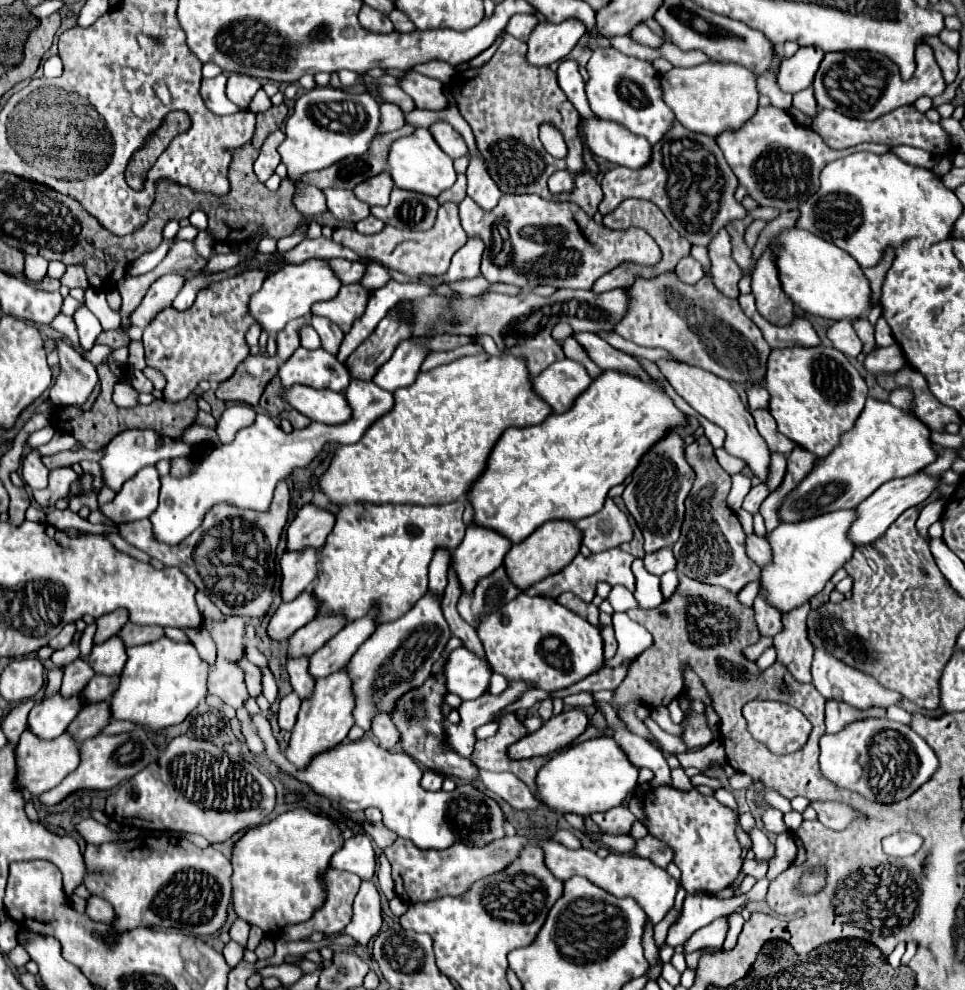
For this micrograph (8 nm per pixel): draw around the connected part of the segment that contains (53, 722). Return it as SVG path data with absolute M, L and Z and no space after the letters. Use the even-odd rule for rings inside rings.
M81 691L71 697L63 697L61 693L45 697L31 709L29 729L41 739L59 737L69 727L69 723L79 715L83 705L85 699Z

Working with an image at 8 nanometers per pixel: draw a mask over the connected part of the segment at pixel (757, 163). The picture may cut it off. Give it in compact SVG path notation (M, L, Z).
M757 107L755 115L743 123L739 129L723 131L715 137L717 145L725 153L727 163L735 171L741 185L747 187L749 197L753 197L763 207L775 207L779 211L797 209L803 201L807 201L819 189L819 173L821 169L845 155L855 151L871 151L871 153L889 153L889 145L877 143L861 143L843 151L835 151L823 143L823 139L809 127L795 125L787 111L769 107Z

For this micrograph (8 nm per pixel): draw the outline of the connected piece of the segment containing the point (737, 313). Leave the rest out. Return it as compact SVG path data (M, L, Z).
M667 271L653 279L635 277L625 291L629 295L629 309L613 329L623 339L641 347L667 349L679 361L711 371L731 383L749 385L763 381L771 347L759 327L743 313L739 301L719 293L709 277L687 285L675 271Z

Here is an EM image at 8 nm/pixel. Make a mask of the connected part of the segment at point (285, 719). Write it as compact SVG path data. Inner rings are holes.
M295 693L285 695L285 697L279 701L279 725L281 725L281 729L291 731L291 729L295 727L299 705L301 705L301 699L299 699Z

